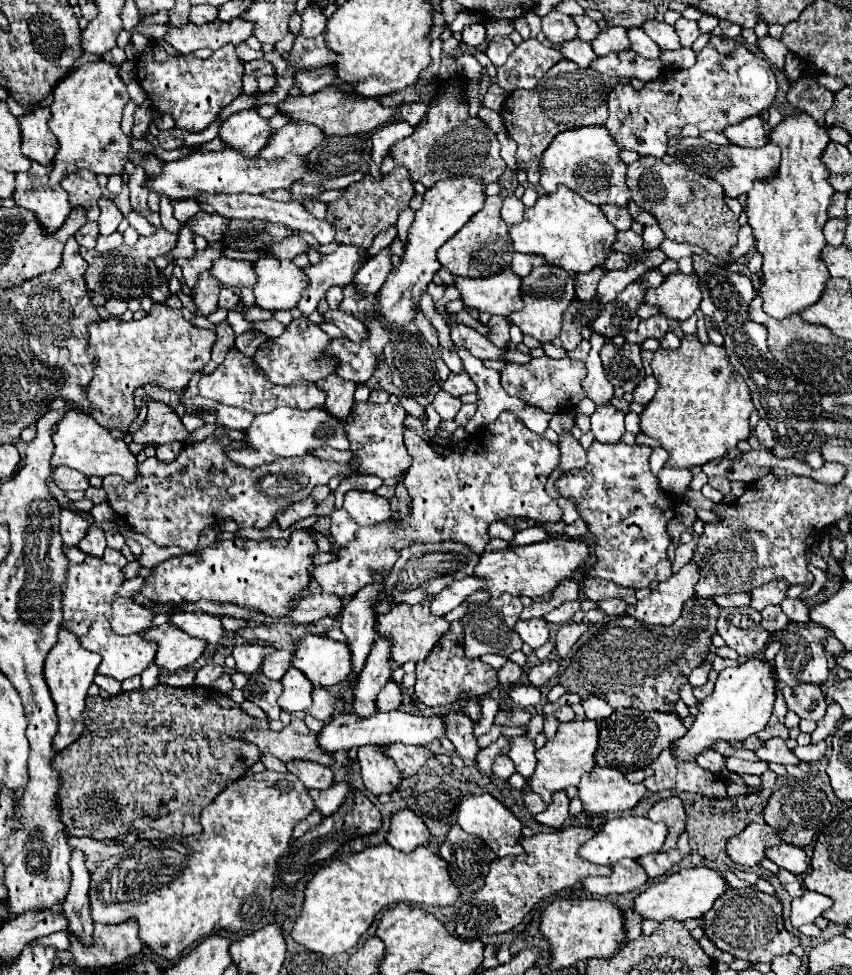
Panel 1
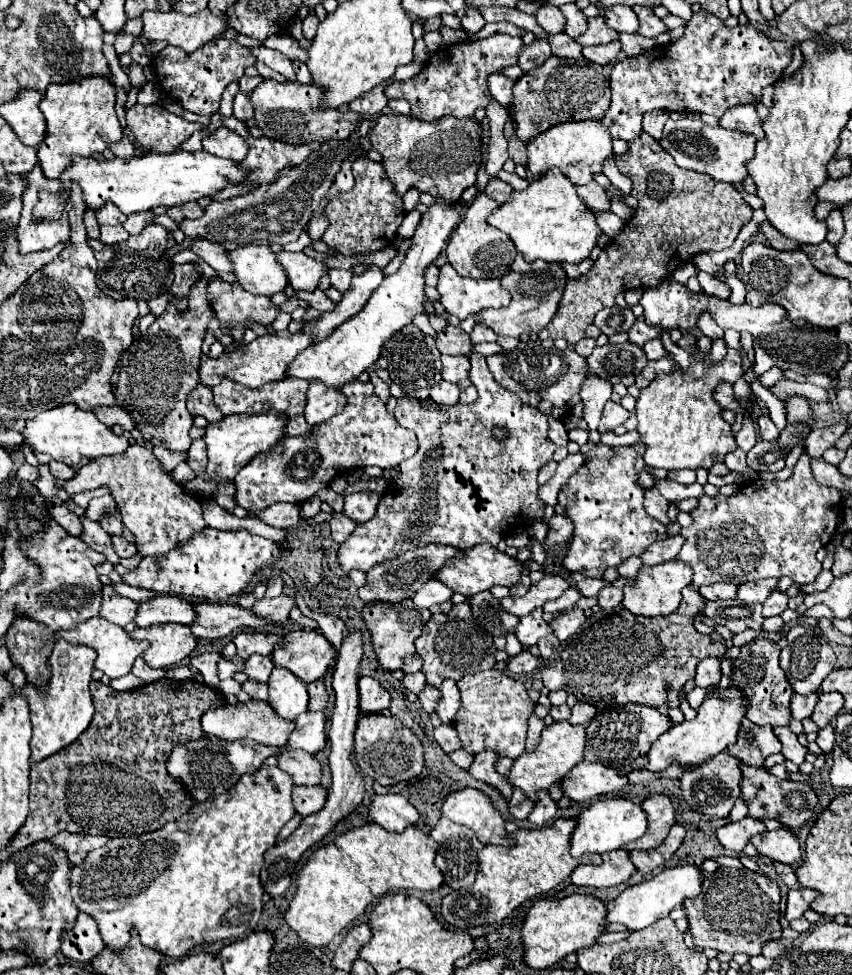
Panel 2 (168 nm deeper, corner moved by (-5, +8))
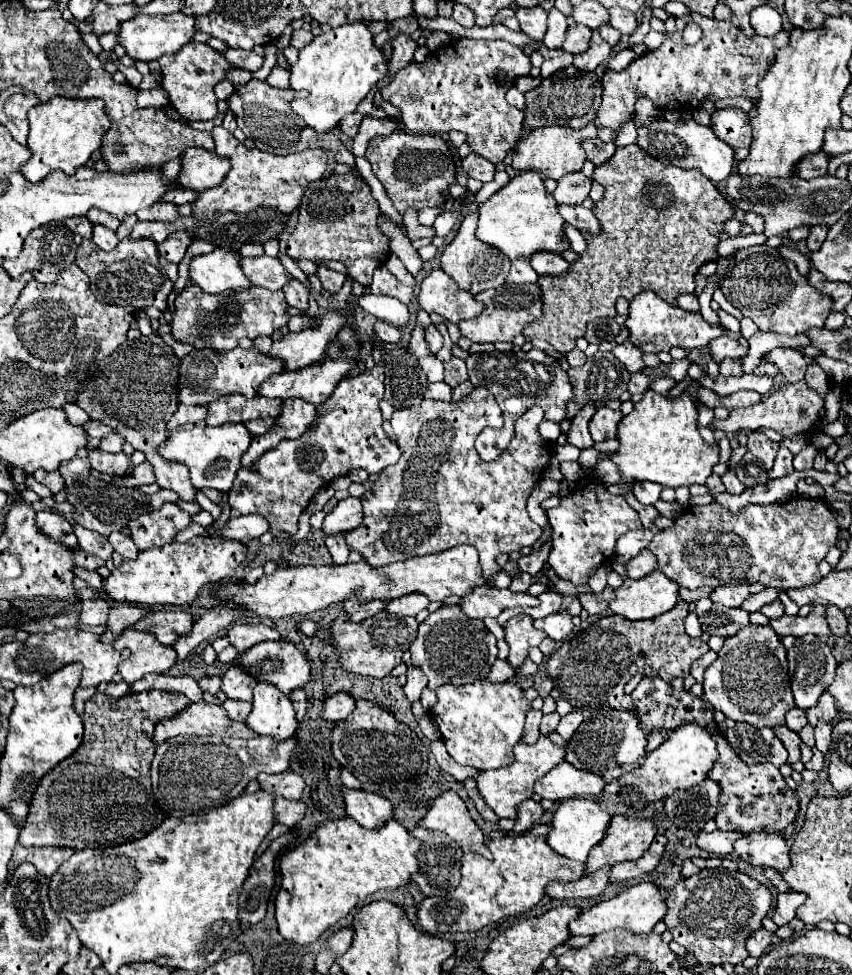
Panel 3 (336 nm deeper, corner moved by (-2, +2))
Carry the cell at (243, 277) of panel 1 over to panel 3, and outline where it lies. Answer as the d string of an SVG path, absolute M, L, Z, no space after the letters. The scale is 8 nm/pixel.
M174 232L166 238L164 244L158 246L160 254L168 260L168 262L174 262L174 264L180 264L184 254L186 254L186 248L192 244L192 238L190 234L186 232Z

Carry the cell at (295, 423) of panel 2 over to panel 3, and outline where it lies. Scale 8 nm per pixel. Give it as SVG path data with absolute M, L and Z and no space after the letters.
M262 418L254 422L244 422L244 424L248 426L248 430L252 430L252 434L264 434L264 432L270 432L276 422L272 418Z

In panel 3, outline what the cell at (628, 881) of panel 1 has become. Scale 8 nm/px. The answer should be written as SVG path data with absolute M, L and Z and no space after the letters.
M604 866L604 868L596 870L594 874L588 874L580 880L548 882L546 894L550 894L552 898L558 898L558 900L564 900L564 898L596 898L610 886L610 870L612 870L612 866Z

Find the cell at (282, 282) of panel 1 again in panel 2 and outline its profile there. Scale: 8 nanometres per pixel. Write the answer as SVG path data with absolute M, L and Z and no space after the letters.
M243 246L229 252L233 276L251 294L273 296L287 286L285 270L277 264L269 246Z

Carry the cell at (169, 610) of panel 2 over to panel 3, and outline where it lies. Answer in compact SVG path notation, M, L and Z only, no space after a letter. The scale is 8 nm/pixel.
M126 604L126 606L120 606L120 608L112 608L110 610L110 618L108 618L108 630L104 634L104 640L108 644L116 642L116 638L132 628L136 622L140 622L144 616L148 616L150 612L146 608L140 608L140 606L132 606L132 604Z

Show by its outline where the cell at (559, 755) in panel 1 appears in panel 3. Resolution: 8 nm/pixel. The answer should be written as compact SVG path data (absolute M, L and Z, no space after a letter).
M540 736L534 746L528 746L524 742L516 744L514 756L516 758L514 758L514 762L510 766L504 766L504 768L498 768L498 770L486 770L486 772L482 772L482 774L476 776L480 794L484 796L486 804L492 806L492 810L500 818L516 818L516 806L522 800L532 798L536 780L540 780L554 766L562 764L564 762L564 756L566 756L566 750L560 748L560 746L556 746L556 744L552 744L548 736Z

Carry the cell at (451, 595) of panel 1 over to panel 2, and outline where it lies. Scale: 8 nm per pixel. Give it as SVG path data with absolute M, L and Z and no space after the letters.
M433 578L423 588L419 588L419 592L415 592L415 596L411 600L419 608L431 608L433 604L441 604L441 602L449 600L451 596L453 596L451 588L447 588L445 584L441 584L439 580Z

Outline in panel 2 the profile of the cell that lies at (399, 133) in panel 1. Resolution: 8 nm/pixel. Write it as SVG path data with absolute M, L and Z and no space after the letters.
M493 34L485 40L463 40L457 44L443 46L429 56L419 74L405 82L393 82L387 86L387 98L403 98L411 104L411 116L417 120L439 120L443 116L453 118L473 118L477 108L487 108L491 102L487 76L503 72L503 68L517 64L523 40L509 34Z

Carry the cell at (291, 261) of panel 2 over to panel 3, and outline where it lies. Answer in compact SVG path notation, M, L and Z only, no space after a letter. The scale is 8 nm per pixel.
M258 256L258 258L242 258L244 274L248 274L254 286L262 286L268 290L282 290L292 282L292 274L284 268L280 258Z

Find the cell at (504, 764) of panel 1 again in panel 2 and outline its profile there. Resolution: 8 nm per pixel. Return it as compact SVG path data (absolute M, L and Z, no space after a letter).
M485 670L463 676L457 682L457 688L461 694L461 706L453 718L453 726L459 732L463 750L469 754L493 750L511 760L519 758L525 750L527 718L535 708L535 702L529 698L523 682L511 678L507 672Z

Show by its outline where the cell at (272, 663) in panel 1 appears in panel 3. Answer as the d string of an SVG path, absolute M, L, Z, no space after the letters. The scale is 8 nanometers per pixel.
M232 664L224 678L222 678L222 690L228 694L228 698L234 700L252 700L252 690L258 684L256 678L252 678L252 674L248 674L242 666Z

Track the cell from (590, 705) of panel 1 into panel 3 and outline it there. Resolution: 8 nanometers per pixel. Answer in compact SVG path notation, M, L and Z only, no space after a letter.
M572 710L570 714L562 716L562 720L560 720L560 724L558 724L556 732L558 732L564 740L570 740L570 738L572 738L572 734L576 732L576 728L582 724L582 720L584 720L582 712L580 712L580 710Z

